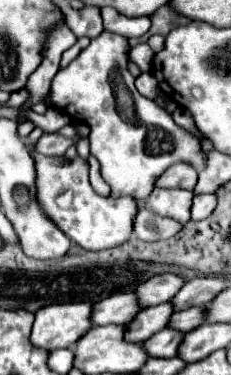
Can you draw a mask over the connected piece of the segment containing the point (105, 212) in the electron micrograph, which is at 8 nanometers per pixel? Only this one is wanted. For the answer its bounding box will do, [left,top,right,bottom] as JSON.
[28,127,136,251]

